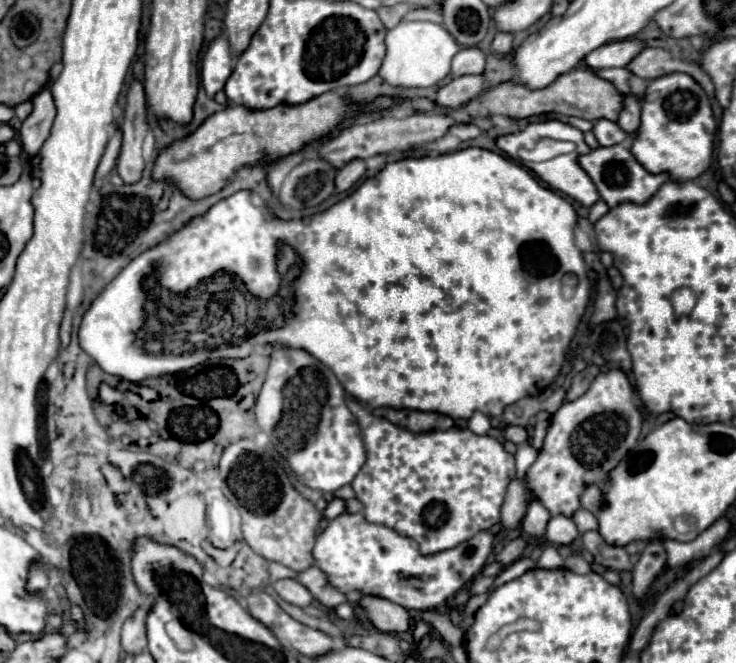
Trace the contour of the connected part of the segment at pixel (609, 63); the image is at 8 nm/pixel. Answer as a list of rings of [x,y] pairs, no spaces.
[[[630,37],[622,41],[612,41],[594,49],[592,53],[586,55],[584,61],[594,71],[608,69],[608,67],[626,67],[642,49],[646,49],[646,43],[642,39]]]

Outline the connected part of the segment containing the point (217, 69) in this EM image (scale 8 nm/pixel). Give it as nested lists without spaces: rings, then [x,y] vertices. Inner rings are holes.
[[[222,37],[214,39],[206,49],[206,55],[202,59],[202,71],[200,71],[202,87],[208,97],[214,97],[218,91],[224,89],[228,75],[232,75],[232,63],[234,57],[228,49],[228,41]]]

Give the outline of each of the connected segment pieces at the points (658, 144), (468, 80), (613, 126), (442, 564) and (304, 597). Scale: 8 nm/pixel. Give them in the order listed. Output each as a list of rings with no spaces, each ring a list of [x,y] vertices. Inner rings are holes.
[[[670,73],[654,79],[646,89],[642,103],[642,123],[638,133],[632,135],[632,153],[650,173],[668,171],[674,179],[694,179],[710,167],[714,133],[716,133],[716,121],[712,117],[710,99],[704,93],[704,89],[686,73]]]
[[[482,75],[456,77],[448,85],[438,89],[434,103],[436,103],[436,107],[444,109],[446,113],[454,113],[454,111],[462,109],[468,101],[472,101],[480,93],[482,83],[484,83]]]
[[[600,119],[594,125],[594,135],[600,143],[600,147],[612,147],[618,143],[624,143],[628,139],[628,135],[618,127],[618,123],[612,123],[608,119]]]
[[[344,511],[316,535],[312,557],[314,565],[328,575],[328,583],[338,591],[360,591],[390,599],[406,609],[428,611],[446,605],[460,589],[470,585],[492,553],[492,539],[490,531],[480,531],[448,551],[422,555],[414,539],[396,535],[390,527],[368,523],[362,513]]]
[[[280,579],[280,581],[276,581],[272,587],[274,587],[274,591],[276,591],[284,601],[288,601],[288,603],[292,603],[292,605],[296,605],[296,607],[306,609],[306,607],[312,603],[310,591],[308,591],[306,587],[302,587],[302,585],[300,585],[298,581],[294,581],[294,579]]]

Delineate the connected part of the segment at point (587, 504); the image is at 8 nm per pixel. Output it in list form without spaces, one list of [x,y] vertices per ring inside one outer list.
[[[590,485],[586,487],[584,495],[582,495],[582,507],[592,511],[592,513],[598,513],[598,509],[604,505],[604,495],[602,495],[602,489],[598,485]]]

